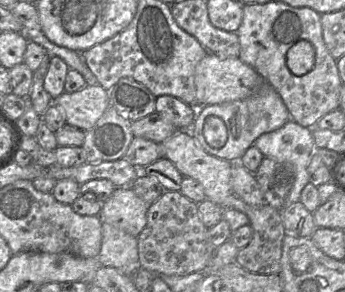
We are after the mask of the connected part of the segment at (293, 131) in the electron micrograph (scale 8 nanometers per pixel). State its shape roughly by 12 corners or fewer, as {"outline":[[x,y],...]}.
{"outline":[[292,119],[260,135],[264,157],[293,166],[285,207],[299,202],[310,182],[317,148],[312,128]]}

